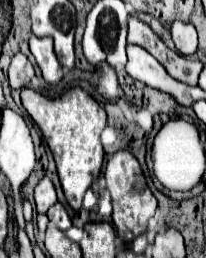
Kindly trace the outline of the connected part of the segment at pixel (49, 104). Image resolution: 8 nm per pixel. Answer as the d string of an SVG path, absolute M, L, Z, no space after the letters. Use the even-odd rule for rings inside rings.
M72 87L64 95L54 97L54 99L44 97L32 89L22 89L20 99L22 99L26 113L40 127L42 137L54 155L56 171L58 171L68 205L78 211L82 207L82 197L86 189L92 185L92 181L98 177L102 169L104 151L100 143L100 133L106 127L104 107L82 87Z

